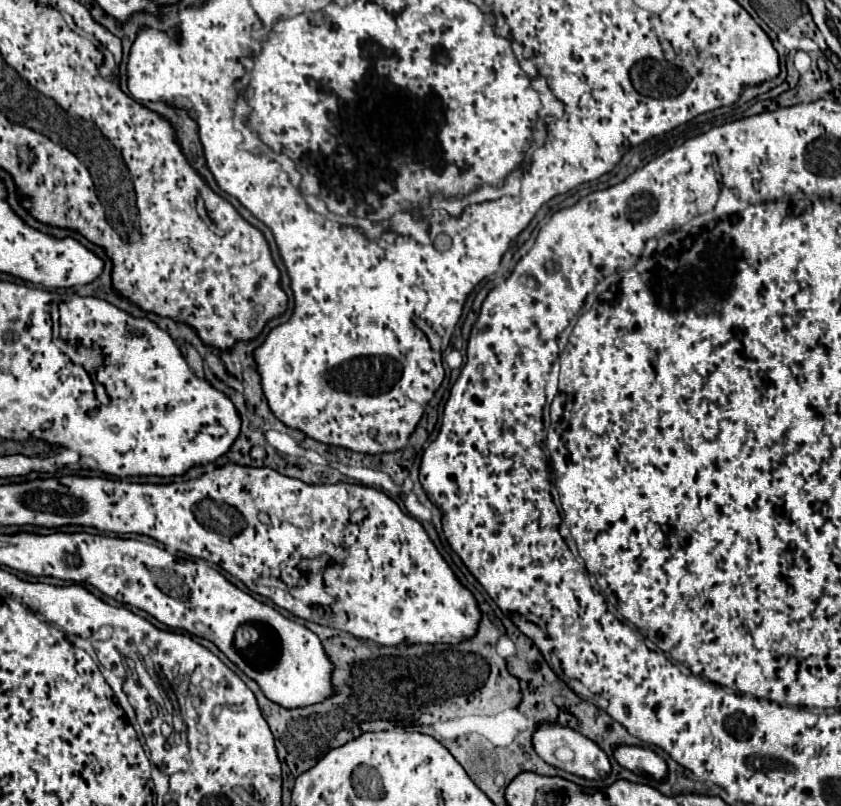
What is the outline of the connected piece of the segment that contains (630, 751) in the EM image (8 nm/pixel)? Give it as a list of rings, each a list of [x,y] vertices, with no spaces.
[[[616,745],[614,759],[624,767],[634,771],[636,775],[650,775],[658,781],[666,777],[666,763],[648,747],[634,747],[634,745]]]

